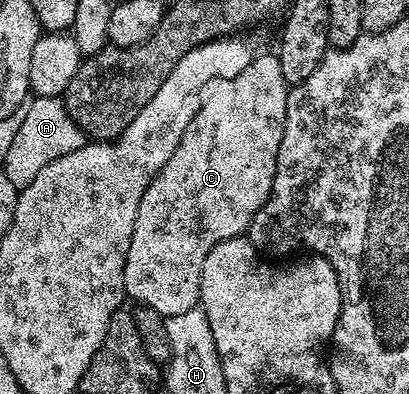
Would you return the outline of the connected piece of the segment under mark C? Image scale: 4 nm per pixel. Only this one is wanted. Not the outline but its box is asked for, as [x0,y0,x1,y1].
[124,53,288,317]

